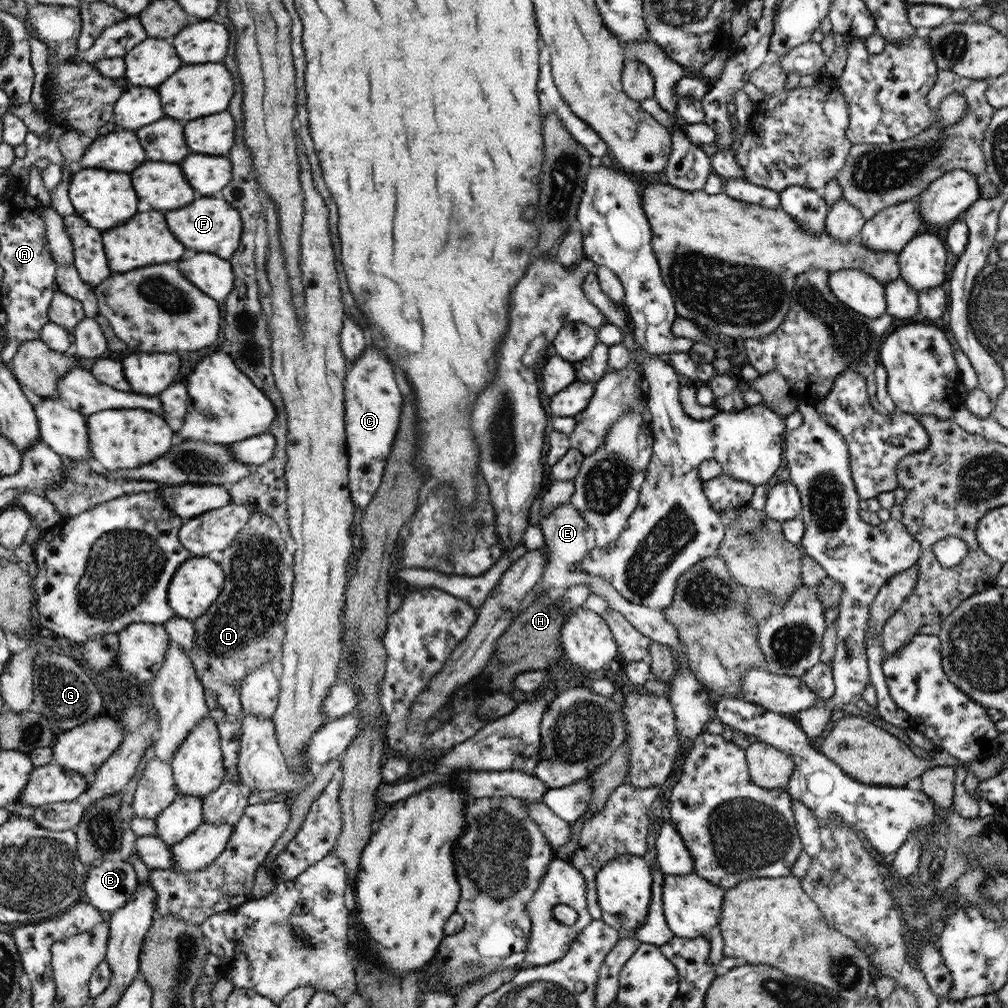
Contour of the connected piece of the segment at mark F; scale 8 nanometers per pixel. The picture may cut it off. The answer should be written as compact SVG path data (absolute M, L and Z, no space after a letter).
M220 195L198 198L194 200L194 204L168 212L166 216L170 216L170 228L174 228L174 236L178 236L178 240L182 240L182 244L186 244L188 250L214 252L216 256L224 257L225 260L240 252L238 248L240 248L240 232L242 232L241 216L237 208Z

